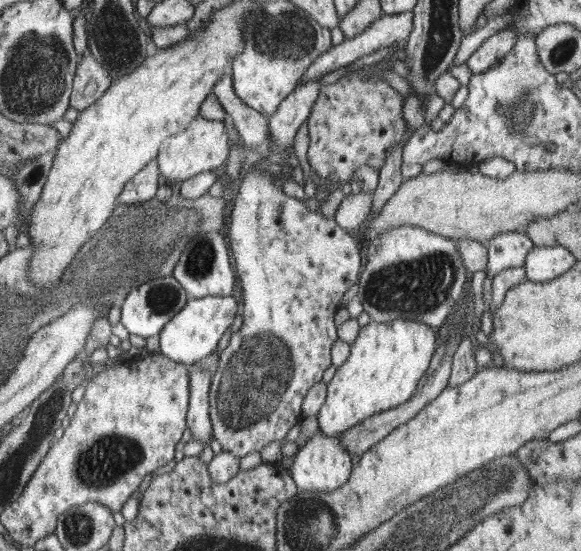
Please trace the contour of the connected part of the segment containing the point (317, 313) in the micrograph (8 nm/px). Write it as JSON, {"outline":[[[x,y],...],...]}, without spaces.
{"outline":[[[251,166],[251,169],[245,173],[245,177],[239,181],[237,194],[233,196],[232,201],[231,224],[226,228],[226,233],[228,239],[231,240],[231,248],[234,249],[235,263],[238,264],[239,282],[242,290],[240,313],[243,316],[243,323],[239,331],[230,338],[229,346],[220,354],[219,366],[215,370],[215,374],[212,375],[209,391],[209,414],[212,434],[215,440],[221,444],[222,450],[243,457],[249,452],[255,452],[255,450],[261,452],[262,448],[269,442],[277,441],[281,444],[288,442],[283,436],[297,424],[307,390],[321,381],[327,368],[332,365],[329,352],[331,352],[333,342],[337,340],[333,316],[335,316],[337,306],[341,304],[343,294],[357,282],[357,276],[361,270],[361,256],[359,256],[359,248],[357,248],[355,238],[351,234],[347,234],[346,229],[339,226],[333,218],[325,218],[318,211],[310,212],[303,200],[283,193],[279,184],[275,183],[275,172],[271,167],[266,170],[255,169],[255,166]]]}

